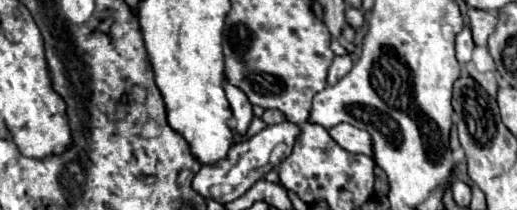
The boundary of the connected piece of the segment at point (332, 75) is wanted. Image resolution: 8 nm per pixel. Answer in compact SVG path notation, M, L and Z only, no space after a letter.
M345 54L345 56L335 56L333 64L329 66L327 82L329 82L329 84L339 82L339 80L349 72L349 70L351 70L351 58L349 58L349 54Z

